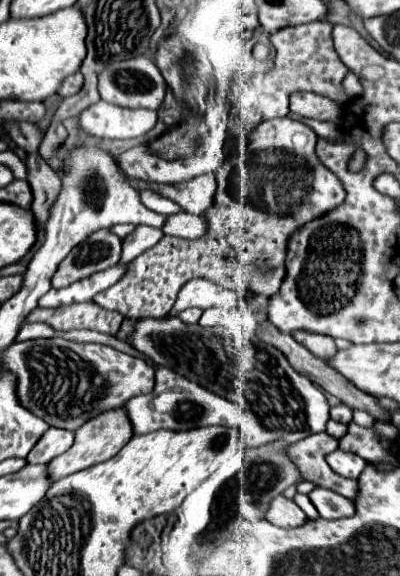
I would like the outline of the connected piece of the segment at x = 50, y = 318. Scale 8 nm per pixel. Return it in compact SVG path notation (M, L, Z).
M72 303L68 307L56 309L36 309L28 321L42 321L54 327L56 331L72 331L72 329L94 329L106 335L116 335L122 323L122 315L116 311L108 311L98 307L98 303Z

